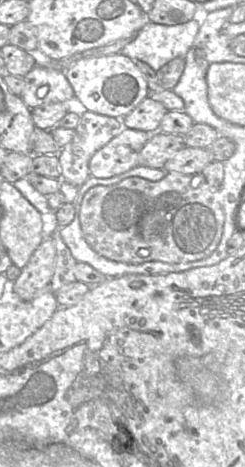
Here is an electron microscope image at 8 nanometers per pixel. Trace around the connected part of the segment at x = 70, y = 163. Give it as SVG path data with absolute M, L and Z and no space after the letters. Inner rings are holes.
M91 111L83 113L74 129L74 138L57 154L61 179L80 187L91 176L88 164L92 155L122 129L122 119Z

